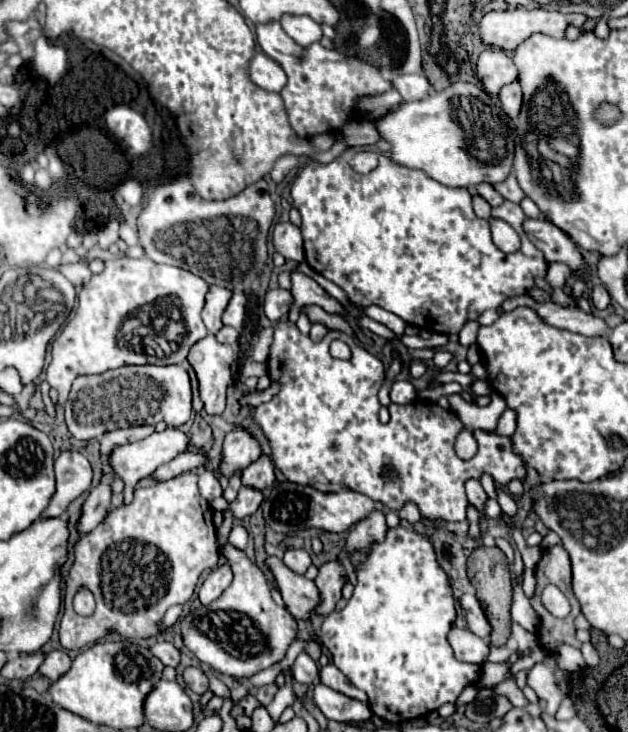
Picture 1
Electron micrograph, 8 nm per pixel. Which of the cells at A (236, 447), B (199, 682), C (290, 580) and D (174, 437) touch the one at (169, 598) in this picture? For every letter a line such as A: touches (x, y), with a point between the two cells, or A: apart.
A: apart
B: apart
C: apart
D: touches (132, 498)

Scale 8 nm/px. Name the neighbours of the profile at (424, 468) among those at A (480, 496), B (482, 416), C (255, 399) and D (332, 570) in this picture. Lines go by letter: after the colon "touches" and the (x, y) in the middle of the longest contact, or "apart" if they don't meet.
A: touches (464, 487)
B: touches (457, 416)
C: touches (270, 399)
D: apart

